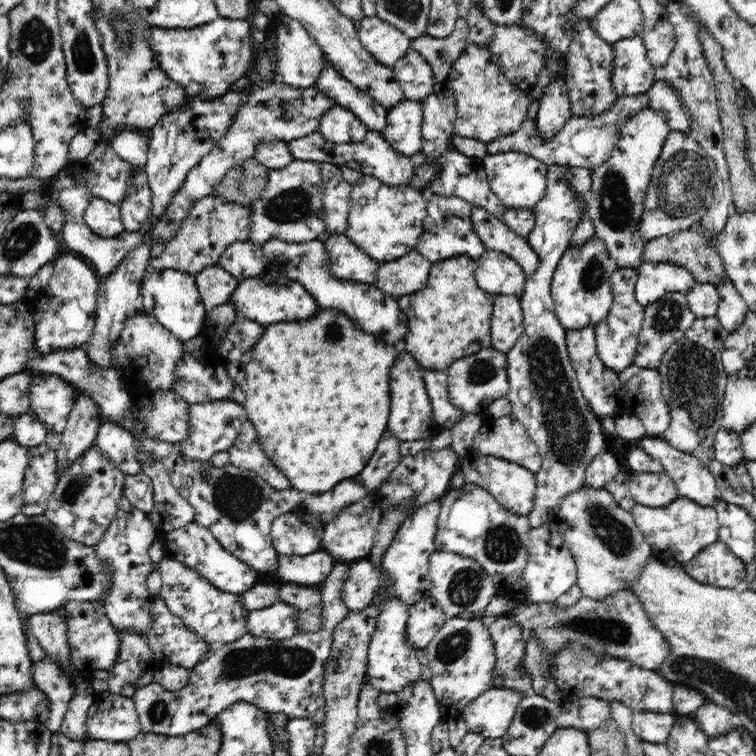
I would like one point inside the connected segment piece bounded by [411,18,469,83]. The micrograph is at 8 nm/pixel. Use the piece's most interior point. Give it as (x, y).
(440, 53)

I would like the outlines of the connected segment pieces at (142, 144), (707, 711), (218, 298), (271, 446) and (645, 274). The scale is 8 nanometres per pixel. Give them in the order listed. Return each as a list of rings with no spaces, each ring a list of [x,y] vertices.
[[[124,129],[120,131],[111,142],[116,154],[130,163],[133,167],[144,167],[147,163],[149,142],[142,137],[140,131]]]
[[[709,702],[694,711],[691,718],[709,738],[731,732],[738,724],[728,709]]]
[[[218,266],[203,268],[195,274],[195,281],[206,308],[206,314],[212,312],[216,306],[228,302],[240,282]]]
[[[320,307],[320,312],[308,320],[298,320],[298,322],[280,322],[278,324],[266,325],[262,336],[254,345],[253,355],[245,366],[244,388],[245,401],[243,406],[247,412],[247,418],[256,427],[258,438],[268,459],[278,467],[278,470],[288,478],[292,487],[305,494],[315,494],[315,492],[328,492],[340,481],[354,478],[360,471],[366,468],[368,460],[376,450],[376,445],[382,436],[382,432],[387,429],[389,412],[391,407],[391,394],[388,392],[388,380],[390,380],[390,368],[396,360],[396,356],[401,352],[401,347],[396,348],[380,337],[366,333],[357,324],[340,310]]]
[[[644,261],[636,271],[636,300],[644,307],[668,293],[686,294],[697,283],[687,268],[674,263]]]

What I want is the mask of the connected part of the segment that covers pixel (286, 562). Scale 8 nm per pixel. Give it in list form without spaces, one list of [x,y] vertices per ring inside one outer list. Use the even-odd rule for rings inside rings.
[[[320,550],[306,556],[286,556],[277,554],[276,576],[281,584],[310,586],[324,582],[338,563],[330,552]]]

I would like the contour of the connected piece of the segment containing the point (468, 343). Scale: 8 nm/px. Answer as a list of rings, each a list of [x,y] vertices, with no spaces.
[[[463,255],[433,263],[427,285],[422,290],[396,298],[400,311],[404,312],[408,319],[403,350],[408,351],[425,370],[446,372],[452,361],[491,347],[491,320],[495,295],[484,292],[478,286],[475,279],[476,261]]]

